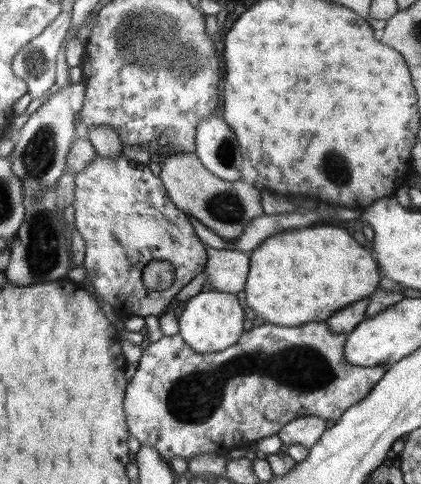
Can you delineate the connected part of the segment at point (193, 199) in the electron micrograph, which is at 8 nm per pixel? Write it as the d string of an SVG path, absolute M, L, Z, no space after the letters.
M195 152L176 153L166 158L161 166L160 180L170 200L189 216L194 216L214 234L224 239L240 237L251 220L262 216L261 192L258 186L245 183L242 179L228 182L206 170Z

